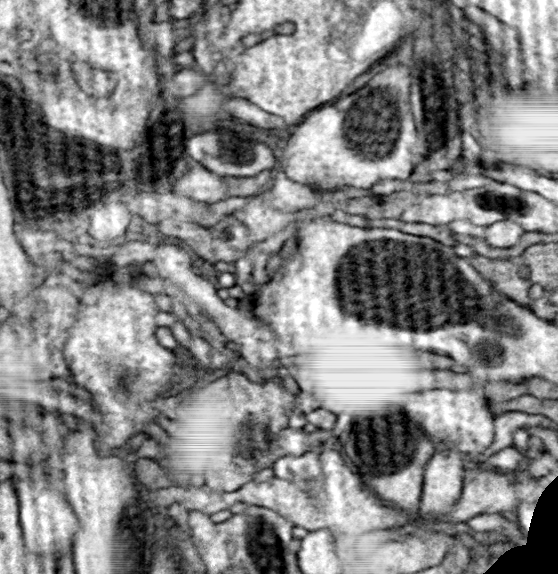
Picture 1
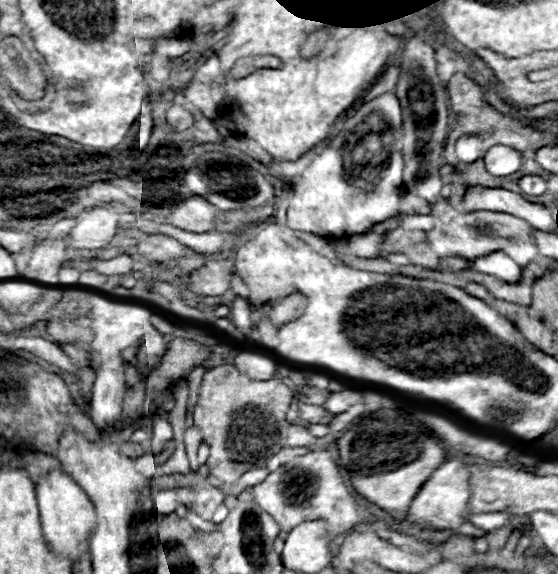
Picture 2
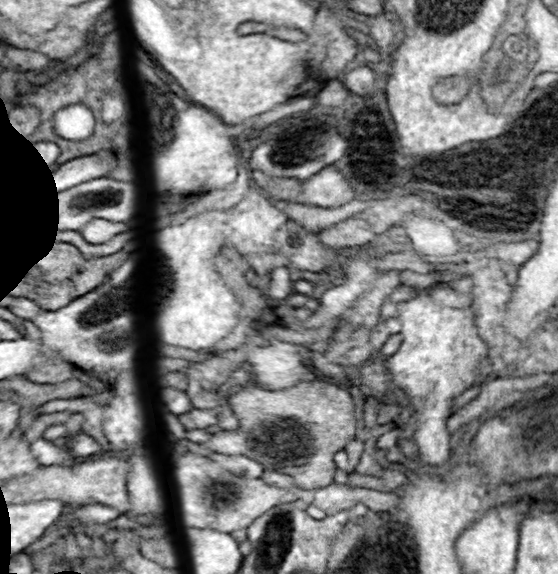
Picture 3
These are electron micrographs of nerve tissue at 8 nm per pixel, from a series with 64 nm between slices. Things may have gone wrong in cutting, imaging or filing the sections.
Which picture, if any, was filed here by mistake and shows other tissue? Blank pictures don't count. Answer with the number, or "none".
none

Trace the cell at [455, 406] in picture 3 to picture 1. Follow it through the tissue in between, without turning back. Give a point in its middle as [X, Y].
[58, 384]

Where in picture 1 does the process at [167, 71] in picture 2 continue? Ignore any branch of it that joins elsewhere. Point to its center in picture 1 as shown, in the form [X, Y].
[163, 36]

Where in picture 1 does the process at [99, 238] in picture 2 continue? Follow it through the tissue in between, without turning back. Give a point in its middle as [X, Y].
[112, 220]

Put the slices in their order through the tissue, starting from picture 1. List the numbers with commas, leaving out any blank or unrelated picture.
1, 3, 2

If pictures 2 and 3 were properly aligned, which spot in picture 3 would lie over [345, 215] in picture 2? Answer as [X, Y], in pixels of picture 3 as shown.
[167, 175]

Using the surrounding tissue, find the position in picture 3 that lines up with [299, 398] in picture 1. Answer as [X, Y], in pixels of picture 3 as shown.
[220, 400]

